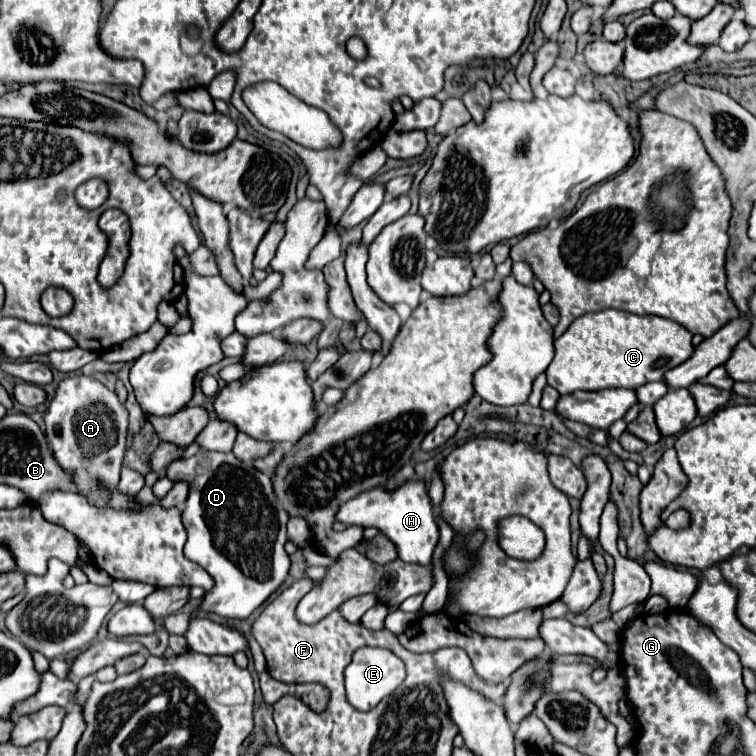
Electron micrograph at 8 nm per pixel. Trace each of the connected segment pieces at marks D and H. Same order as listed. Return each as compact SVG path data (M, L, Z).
M202 450L192 458L172 460L166 466L166 476L174 482L188 480L190 484L190 496L182 510L182 524L188 532L188 542L184 552L190 560L198 562L214 578L214 588L206 594L206 598L202 600L196 612L172 614L164 620L164 628L169 634L183 635L188 629L190 618L194 618L196 614L216 614L220 618L230 618L230 620L250 618L284 584L290 572L290 556L284 550L284 544L288 540L286 536L288 512L280 506L274 494L272 478L264 472L256 472L256 468L252 468L250 462L238 460L232 452L222 454L208 450Z
M410 480L394 492L386 492L382 486L370 492L362 492L338 508L336 520L346 526L358 524L358 526L380 528L382 534L386 534L394 542L398 550L398 558L404 562L412 562L420 566L428 566L432 562L432 554L438 544L438 524L434 520L432 502L424 482Z

